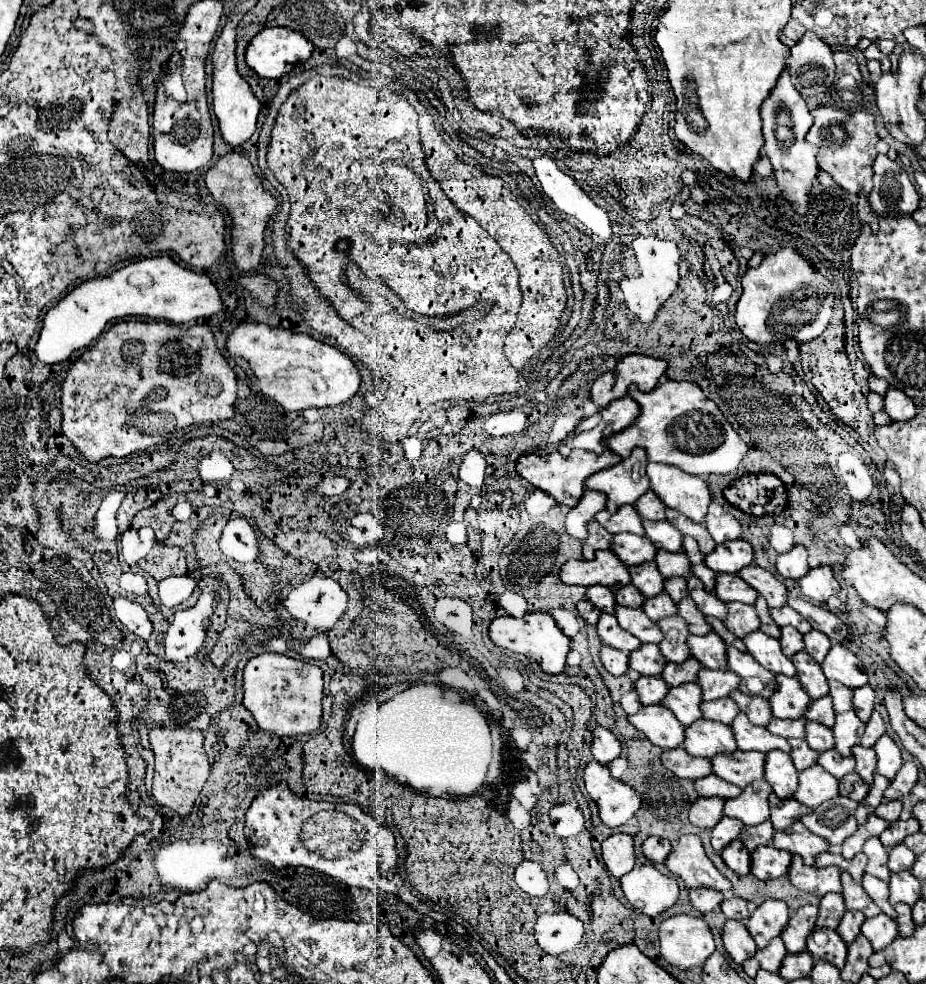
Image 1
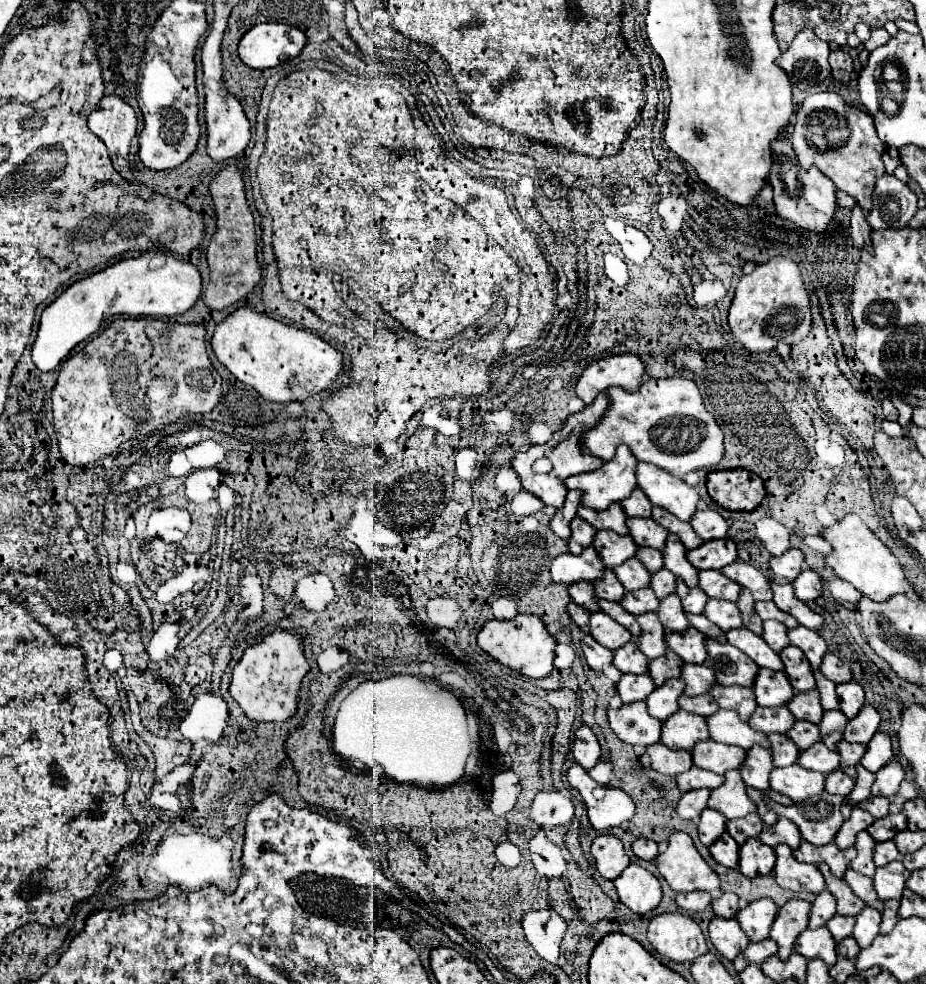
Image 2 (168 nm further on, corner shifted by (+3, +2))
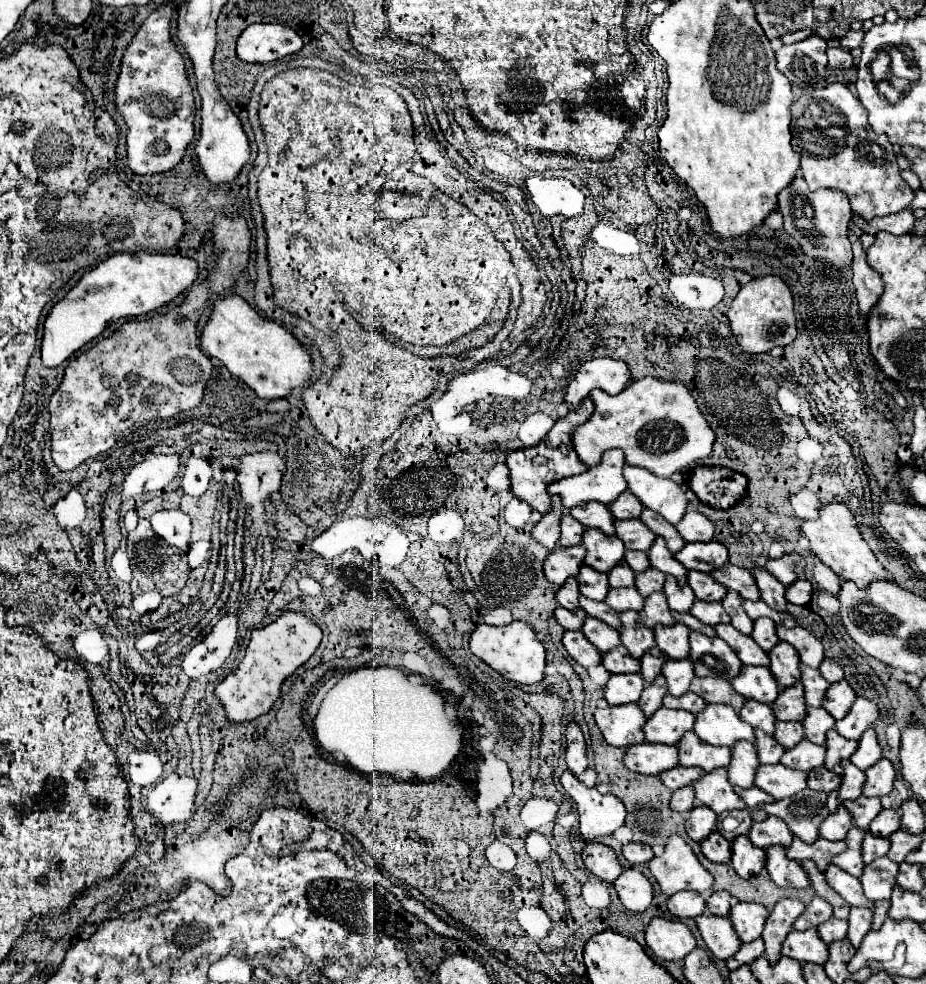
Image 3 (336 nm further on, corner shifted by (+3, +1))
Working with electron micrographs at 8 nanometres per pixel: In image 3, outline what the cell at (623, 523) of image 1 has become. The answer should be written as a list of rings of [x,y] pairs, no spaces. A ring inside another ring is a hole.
[[[586,502],[586,504],[582,504],[582,506],[572,508],[570,514],[572,514],[580,524],[584,524],[586,528],[598,528],[598,530],[602,530],[602,532],[608,534],[608,536],[614,534],[614,518],[612,518],[612,514],[608,512],[608,506],[606,506],[606,504]]]

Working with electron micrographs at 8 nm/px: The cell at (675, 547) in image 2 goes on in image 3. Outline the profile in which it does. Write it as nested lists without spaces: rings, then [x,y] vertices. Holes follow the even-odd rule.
[[[660,538],[654,540],[652,548],[648,550],[648,558],[650,558],[650,566],[652,568],[656,568],[656,570],[660,570],[664,574],[674,576],[680,586],[686,584],[686,572],[688,570],[678,560],[672,560],[672,554],[668,552],[664,540],[660,540]]]

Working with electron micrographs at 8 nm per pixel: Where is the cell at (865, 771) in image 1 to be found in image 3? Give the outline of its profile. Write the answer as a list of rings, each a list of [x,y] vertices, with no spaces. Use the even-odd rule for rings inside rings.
[[[828,730],[826,732],[826,760],[824,760],[824,766],[840,776],[842,774],[840,772],[840,760],[850,758],[852,752],[856,752],[856,748],[858,748],[858,742],[842,738],[836,730]]]

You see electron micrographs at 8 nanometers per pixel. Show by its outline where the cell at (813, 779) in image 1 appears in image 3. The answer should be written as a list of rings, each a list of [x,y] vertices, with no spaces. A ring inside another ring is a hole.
[[[760,764],[754,776],[754,786],[768,792],[774,800],[782,800],[806,788],[806,772],[784,768],[784,764]]]

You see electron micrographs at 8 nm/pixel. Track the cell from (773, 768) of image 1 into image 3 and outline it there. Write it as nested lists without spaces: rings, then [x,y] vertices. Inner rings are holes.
[[[736,742],[732,746],[732,760],[728,770],[728,782],[732,786],[740,788],[750,788],[752,786],[752,776],[760,762],[756,760],[756,748],[750,742]]]

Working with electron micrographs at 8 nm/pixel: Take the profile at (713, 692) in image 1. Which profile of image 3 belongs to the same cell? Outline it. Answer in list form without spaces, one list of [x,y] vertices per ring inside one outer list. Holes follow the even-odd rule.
[[[668,660],[662,666],[662,676],[668,682],[668,692],[672,696],[682,696],[688,692],[688,686],[694,678],[690,660]]]

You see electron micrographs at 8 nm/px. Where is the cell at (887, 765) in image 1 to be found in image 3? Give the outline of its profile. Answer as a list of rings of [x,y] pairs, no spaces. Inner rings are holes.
[[[868,728],[858,742],[858,750],[850,756],[850,762],[854,766],[858,766],[860,770],[864,770],[864,768],[870,768],[872,764],[876,764],[876,760],[880,760],[880,758],[882,758],[882,748],[878,744],[876,732],[874,732],[874,728]]]

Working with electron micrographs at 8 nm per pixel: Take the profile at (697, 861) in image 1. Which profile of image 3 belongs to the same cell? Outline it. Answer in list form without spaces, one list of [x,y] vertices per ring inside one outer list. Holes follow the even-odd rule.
[[[670,836],[664,854],[648,862],[648,870],[656,878],[664,896],[672,896],[680,890],[704,892],[710,890],[714,878],[698,862],[692,848],[680,836]]]

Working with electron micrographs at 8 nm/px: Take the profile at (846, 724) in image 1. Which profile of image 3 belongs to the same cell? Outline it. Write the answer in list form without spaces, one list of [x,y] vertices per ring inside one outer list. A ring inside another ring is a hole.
[[[806,706],[806,716],[800,722],[804,728],[804,738],[814,742],[814,744],[824,744],[824,736],[830,728],[834,728],[836,720],[824,710],[824,708],[808,708]]]

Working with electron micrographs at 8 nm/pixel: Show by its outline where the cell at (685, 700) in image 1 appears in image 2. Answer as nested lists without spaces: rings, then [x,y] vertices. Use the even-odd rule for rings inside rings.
[[[670,679],[662,687],[656,687],[646,703],[648,703],[648,713],[660,721],[666,721],[670,715],[680,711],[678,697],[684,693],[684,679]]]

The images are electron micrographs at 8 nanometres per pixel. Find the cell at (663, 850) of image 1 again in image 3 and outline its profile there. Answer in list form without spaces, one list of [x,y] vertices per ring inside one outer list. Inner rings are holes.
[[[624,844],[622,846],[622,856],[630,862],[630,864],[646,864],[654,858],[652,854],[652,848],[648,848],[646,844]]]

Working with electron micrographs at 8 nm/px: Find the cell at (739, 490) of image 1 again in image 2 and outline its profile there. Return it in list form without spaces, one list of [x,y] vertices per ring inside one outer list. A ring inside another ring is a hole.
[[[746,469],[714,471],[706,485],[710,497],[730,511],[754,511],[766,499],[762,479]]]

